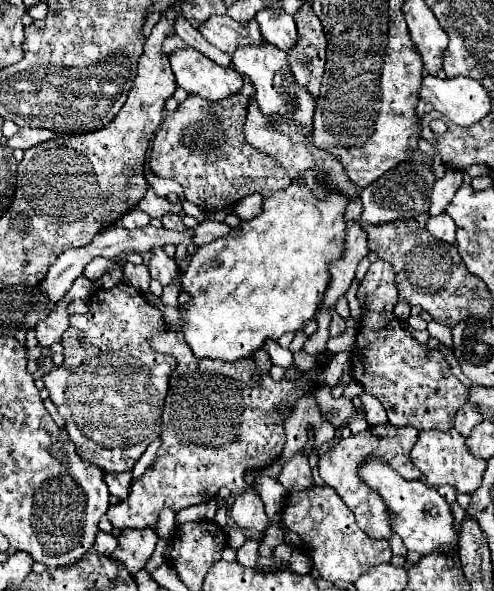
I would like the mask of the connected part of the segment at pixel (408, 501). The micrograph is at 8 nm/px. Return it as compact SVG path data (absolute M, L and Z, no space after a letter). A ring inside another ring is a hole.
M371 456L361 464L361 480L377 492L385 504L387 512L391 514L391 528L397 532L407 546L407 550L415 550L419 554L431 554L431 552L445 552L453 554L457 550L457 530L453 526L453 516L449 504L439 496L437 490L427 488L421 480L405 480L401 478L389 464L381 462L379 458Z

